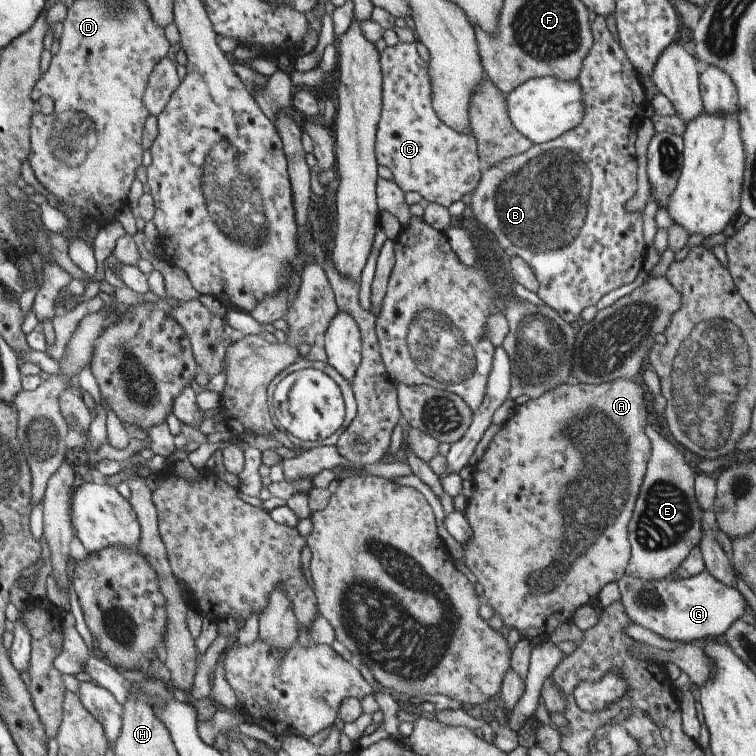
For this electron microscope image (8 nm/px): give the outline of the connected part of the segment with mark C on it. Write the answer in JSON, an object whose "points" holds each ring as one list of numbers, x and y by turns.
{"points":[[398,42,395,46,386,47,383,52,380,53,380,66,382,66,382,108,381,117,377,124,375,132,375,157,377,163,380,166,387,166,392,172,396,182,404,192,418,192,422,198,426,198,429,203,438,203,442,206,449,208,449,206,456,201,460,201,464,194,468,192,474,192,481,179,480,173,480,158,477,150,477,140,473,135,473,132,458,132,457,129,450,128,448,124,444,124,441,118,438,116,434,106,432,104,432,84,430,84,430,76,428,76,428,62,424,61,418,54,416,42,403,43]]}

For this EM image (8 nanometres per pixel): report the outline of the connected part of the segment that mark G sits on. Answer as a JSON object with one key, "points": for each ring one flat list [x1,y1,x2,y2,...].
{"points":[[706,570,676,582,668,577,645,581,625,574,616,584,626,616,630,616,634,624,648,628,670,642,688,643,725,634,748,608,746,598,736,587,722,584]]}

